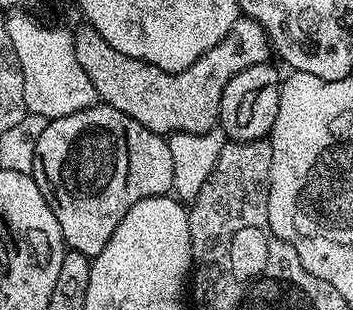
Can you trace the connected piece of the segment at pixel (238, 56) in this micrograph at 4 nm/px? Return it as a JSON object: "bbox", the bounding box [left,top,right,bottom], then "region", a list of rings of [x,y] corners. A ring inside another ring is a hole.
{"bbox":[74,17,272,137],"region":[[[239,17],[236,25],[228,29],[228,37],[224,37],[224,41],[208,49],[204,57],[183,71],[156,69],[156,65],[148,61],[128,57],[112,49],[112,45],[108,45],[108,41],[104,41],[104,37],[100,37],[100,33],[89,25],[77,28],[74,55],[84,73],[88,73],[88,81],[92,81],[98,99],[105,106],[120,109],[120,113],[140,121],[144,129],[152,129],[152,133],[166,137],[176,131],[203,135],[215,130],[219,126],[222,90],[228,81],[232,81],[236,73],[252,69],[252,65],[267,62],[271,58],[272,48],[263,27],[256,21]]]}

